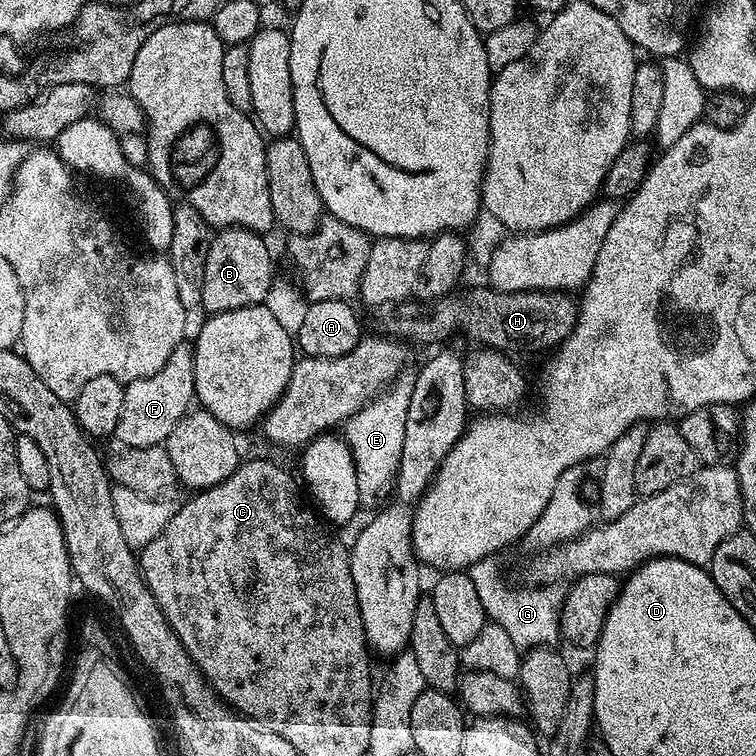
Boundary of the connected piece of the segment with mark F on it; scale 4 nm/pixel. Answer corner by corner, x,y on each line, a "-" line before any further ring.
182,342
166,358
166,366
158,370
158,374
150,374
141,380
126,385
122,402
122,418
118,418
115,439
121,440
124,448
145,448
155,444
163,445
167,441
170,430
178,426
178,422
193,407
196,400
196,383
194,382
193,349

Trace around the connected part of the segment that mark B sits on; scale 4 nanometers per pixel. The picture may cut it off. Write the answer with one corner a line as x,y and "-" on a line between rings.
225,228
212,237
212,245
206,254
206,274
202,274
202,302
200,308
208,314
242,310
263,305
274,279
272,273
272,252
265,237
249,228

